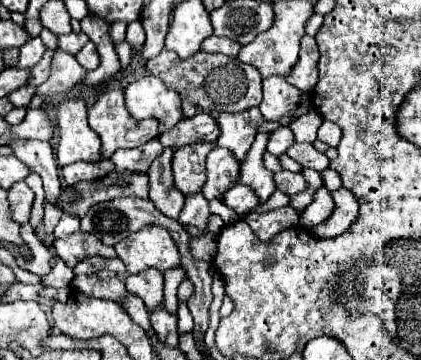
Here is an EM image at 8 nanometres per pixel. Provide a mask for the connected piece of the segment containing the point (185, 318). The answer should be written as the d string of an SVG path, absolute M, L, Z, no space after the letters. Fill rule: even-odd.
M186 303L178 305L178 327L180 327L180 331L190 331L192 329L192 315L190 315Z

